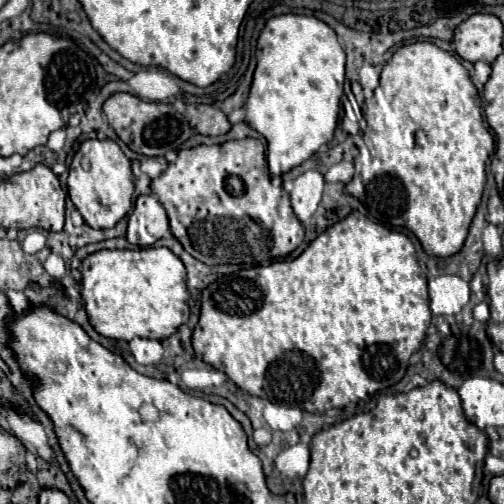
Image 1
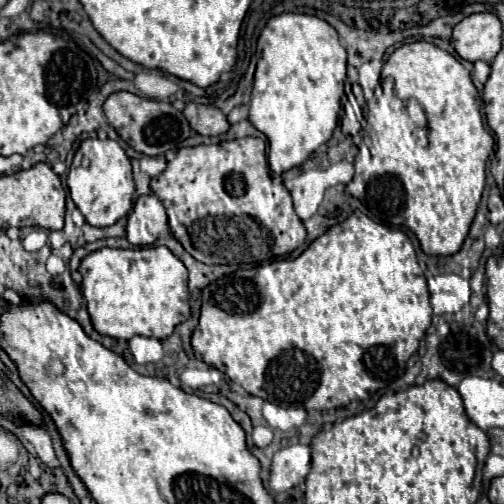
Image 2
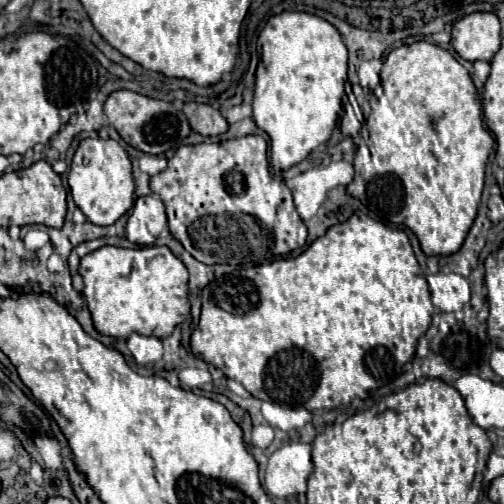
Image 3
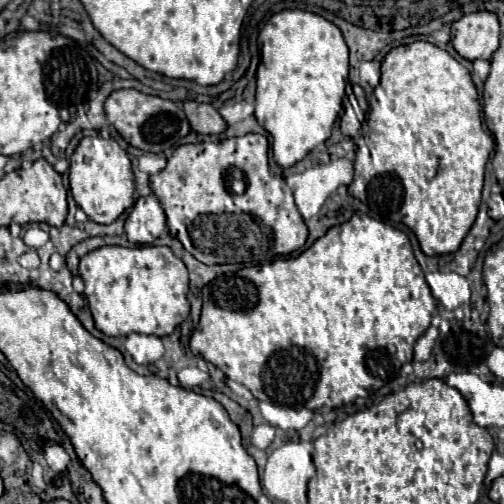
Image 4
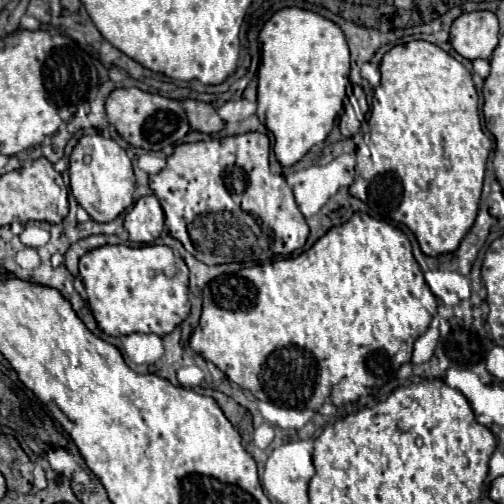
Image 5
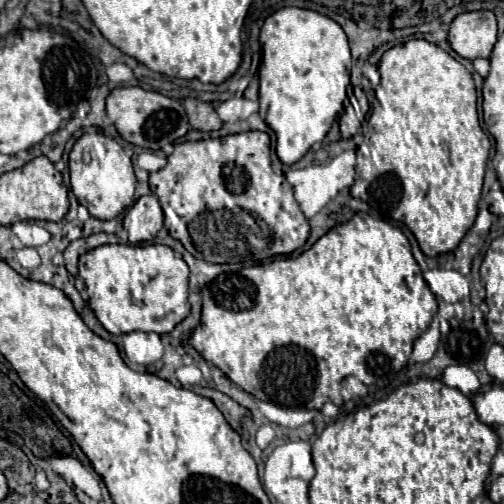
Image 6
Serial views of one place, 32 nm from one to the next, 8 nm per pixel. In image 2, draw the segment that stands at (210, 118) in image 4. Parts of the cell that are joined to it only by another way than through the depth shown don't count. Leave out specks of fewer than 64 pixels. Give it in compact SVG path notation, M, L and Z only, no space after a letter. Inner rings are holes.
M192 102L192 104L186 104L184 116L190 122L192 130L196 130L202 136L220 136L230 128L226 116L216 106Z

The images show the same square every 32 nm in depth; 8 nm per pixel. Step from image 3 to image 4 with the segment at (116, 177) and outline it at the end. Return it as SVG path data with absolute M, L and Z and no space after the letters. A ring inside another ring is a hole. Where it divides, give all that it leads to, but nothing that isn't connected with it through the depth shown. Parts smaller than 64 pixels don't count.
M86 136L80 140L70 160L70 192L76 204L96 224L112 224L134 204L134 174L128 154L116 140L104 140L100 136Z

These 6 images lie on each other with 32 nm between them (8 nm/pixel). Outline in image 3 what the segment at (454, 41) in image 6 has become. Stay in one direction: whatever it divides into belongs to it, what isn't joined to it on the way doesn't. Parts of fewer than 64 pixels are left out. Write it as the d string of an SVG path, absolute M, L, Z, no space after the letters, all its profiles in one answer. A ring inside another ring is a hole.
M476 12L458 20L452 28L454 50L470 62L490 62L500 50L500 20L492 12Z

